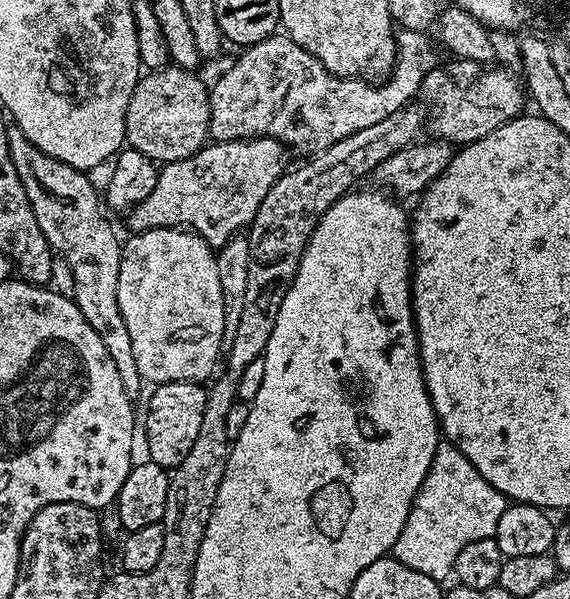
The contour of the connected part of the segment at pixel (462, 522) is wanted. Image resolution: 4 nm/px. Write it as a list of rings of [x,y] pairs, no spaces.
[[[441,442],[437,446],[429,474],[425,474],[425,482],[421,482],[421,490],[417,490],[393,555],[402,564],[409,566],[409,570],[429,574],[429,578],[440,582],[446,581],[446,576],[450,577],[454,573],[457,554],[461,554],[466,544],[494,537],[497,522],[501,522],[501,514],[508,503],[507,497],[485,482],[485,478],[481,478],[477,466],[473,466],[473,462],[469,462],[461,450]]]

